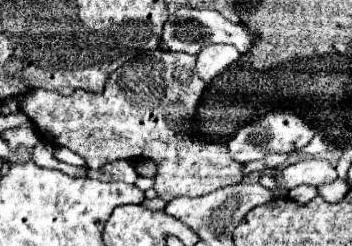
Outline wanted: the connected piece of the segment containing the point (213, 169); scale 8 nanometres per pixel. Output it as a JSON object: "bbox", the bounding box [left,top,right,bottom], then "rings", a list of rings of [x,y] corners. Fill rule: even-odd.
{"bbox":[18,50,244,202],"rings":[[[156,50],[156,52],[142,54],[138,66],[122,66],[114,70],[102,94],[76,90],[70,96],[60,96],[58,92],[50,92],[50,90],[32,90],[20,100],[18,110],[36,124],[36,128],[40,130],[40,136],[44,136],[48,142],[56,146],[60,144],[70,148],[72,152],[76,152],[86,160],[88,168],[100,168],[106,162],[114,162],[122,158],[154,160],[158,168],[154,178],[154,190],[162,200],[170,202],[178,196],[190,196],[190,198],[206,196],[218,188],[238,184],[244,178],[242,164],[234,162],[226,142],[202,142],[202,138],[196,138],[194,116],[204,88],[206,88],[206,82],[198,78],[196,70],[174,74],[174,52]]]}

